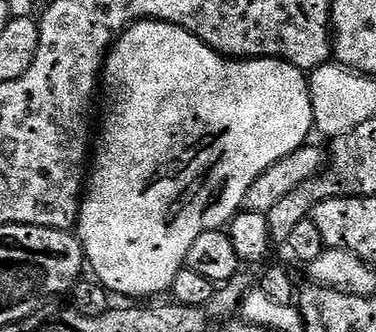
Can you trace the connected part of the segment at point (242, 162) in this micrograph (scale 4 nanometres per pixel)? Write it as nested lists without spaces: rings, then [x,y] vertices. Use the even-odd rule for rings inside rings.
[[[136,22],[117,38],[104,60],[102,102],[103,98],[104,123],[98,126],[100,147],[97,150],[95,147],[90,162],[90,177],[80,200],[80,217],[76,219],[74,230],[84,249],[87,269],[96,273],[92,273],[95,281],[113,295],[132,298],[128,300],[152,300],[155,294],[167,295],[178,272],[186,266],[187,253],[190,248],[194,248],[194,240],[198,240],[202,232],[224,230],[241,213],[246,192],[250,192],[250,184],[254,184],[254,180],[258,180],[266,168],[278,164],[278,160],[302,148],[311,139],[308,137],[314,134],[314,112],[305,71],[280,58],[226,58],[217,50],[211,50],[197,34],[191,34],[172,22]]]

